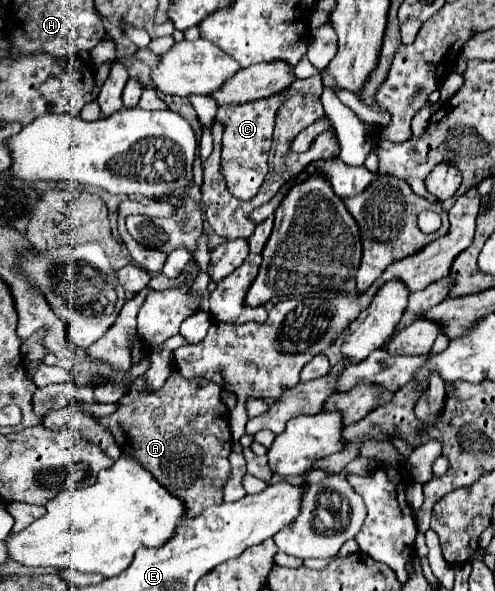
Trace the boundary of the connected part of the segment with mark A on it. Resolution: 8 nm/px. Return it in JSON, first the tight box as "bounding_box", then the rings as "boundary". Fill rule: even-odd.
{"bounding_box":[97,369,233,519],"boundary":[[[175,369],[161,389],[151,393],[129,389],[117,401],[115,413],[97,419],[125,455],[133,457],[165,489],[185,501],[191,519],[203,509],[223,503],[223,487],[231,473],[227,461],[233,443],[229,411],[219,395],[221,387],[217,383],[205,377],[187,379]]]}

